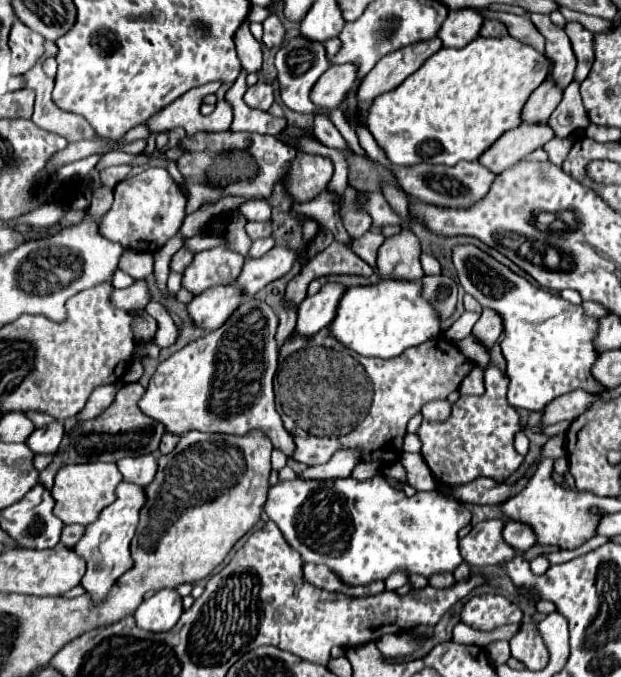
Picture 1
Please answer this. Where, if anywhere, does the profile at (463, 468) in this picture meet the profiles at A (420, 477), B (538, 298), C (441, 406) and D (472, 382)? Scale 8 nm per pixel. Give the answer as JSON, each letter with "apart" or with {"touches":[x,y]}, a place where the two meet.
{"A":{"touches":[429,469]},"B":{"touches":[507,391]},"C":{"touches":[440,421]},"D":{"touches":[484,387]}}

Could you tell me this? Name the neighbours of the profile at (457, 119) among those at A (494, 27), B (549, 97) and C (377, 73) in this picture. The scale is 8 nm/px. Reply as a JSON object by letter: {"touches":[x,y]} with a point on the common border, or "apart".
{"A":{"touches":[492,37]},"B":{"touches":[528,98]},"C":{"touches":[404,80]}}

